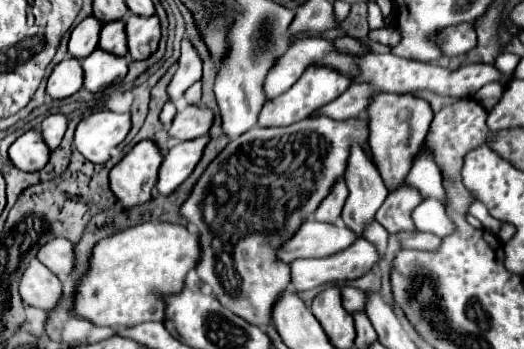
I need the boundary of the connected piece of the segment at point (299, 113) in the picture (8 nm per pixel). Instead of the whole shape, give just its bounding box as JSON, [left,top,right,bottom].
[259,65,353,127]

